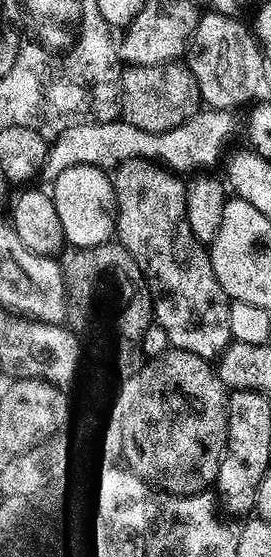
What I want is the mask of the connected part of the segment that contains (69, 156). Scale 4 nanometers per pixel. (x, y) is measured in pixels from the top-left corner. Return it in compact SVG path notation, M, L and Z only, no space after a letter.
M208 107L202 108L194 117L189 118L179 127L175 127L166 133L152 133L151 131L143 131L127 120L118 119L115 121L102 121L100 123L87 123L86 125L76 125L67 131L63 131L58 137L52 138L51 144L48 146L45 155L45 168L43 170L46 178L52 179L59 176L67 167L75 165L90 165L96 169L106 171L116 170L118 165L124 161L132 159L148 159L156 161L174 171L182 171L181 169L191 169L195 165L213 165L222 160L223 149L221 147L225 143L225 137L233 129L234 114L229 111L218 111Z

